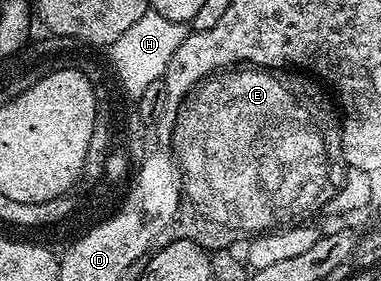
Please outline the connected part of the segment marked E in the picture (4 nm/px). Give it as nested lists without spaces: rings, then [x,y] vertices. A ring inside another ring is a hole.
[[[241,65],[236,69],[225,69],[220,73],[210,75],[183,101],[183,105],[179,109],[179,117],[175,117],[171,146],[173,146],[171,151],[175,156],[177,169],[181,172],[182,202],[185,204],[185,209],[189,209],[191,215],[195,215],[195,217],[191,217],[193,235],[199,239],[199,245],[208,251],[226,250],[239,240],[274,232],[296,224],[300,220],[297,218],[307,214],[320,199],[322,201],[332,199],[333,195],[343,186],[347,176],[347,164],[341,148],[339,111],[330,92],[316,78],[305,73],[294,73],[289,69],[276,71],[252,65]],[[305,127],[333,127],[333,131],[329,131],[329,135],[321,135],[321,139],[317,139],[317,135],[313,135],[313,139],[305,139]],[[309,143],[329,143],[329,147],[333,147],[333,151],[329,151],[329,155],[321,155],[321,147],[309,147]]]

